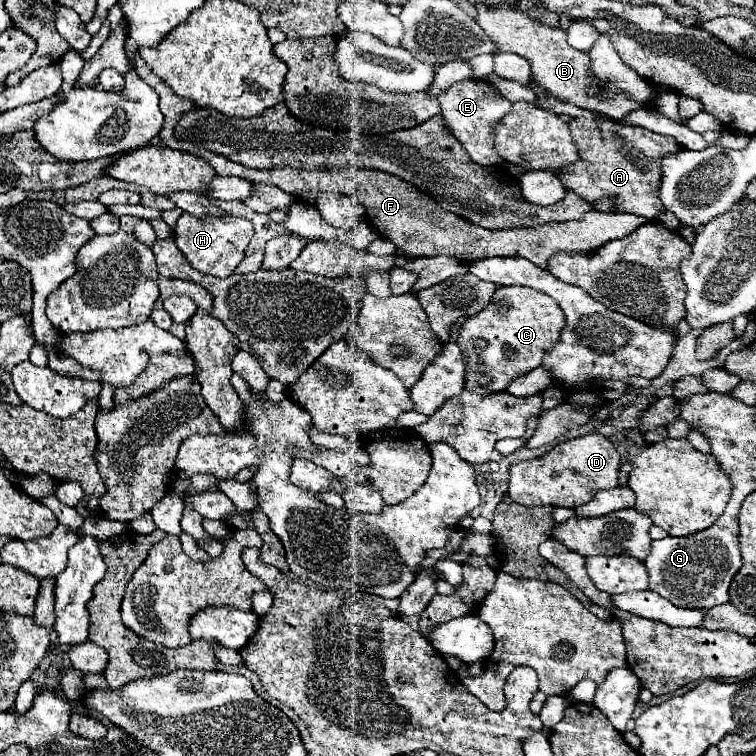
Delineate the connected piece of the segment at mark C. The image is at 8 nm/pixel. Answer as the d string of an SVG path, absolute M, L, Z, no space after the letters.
M525 286L497 288L487 308L471 316L459 330L457 344L465 360L465 388L481 396L507 390L513 378L541 366L543 356L559 342L563 328L565 314L551 296Z

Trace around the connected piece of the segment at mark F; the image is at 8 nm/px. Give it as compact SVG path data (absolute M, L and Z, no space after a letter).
M139 54L133 56L133 66L135 66L137 74L141 76L141 80L145 80L149 86L153 86L157 90L157 94L161 96L159 106L161 106L161 112L165 114L165 130L161 130L161 142L165 146L185 152L193 152L193 154L205 158L215 168L215 172L221 174L221 176L239 176L239 178L247 178L247 180L273 184L273 186L291 194L296 201L304 202L305 199L305 202L308 202L308 200L315 202L319 192L335 192L335 194L355 196L365 206L371 226L383 238L391 240L395 246L401 246L401 250L409 250L411 254L451 256L451 258L457 258L461 262L473 262L473 260L489 258L489 256L521 256L521 258L527 258L529 262L533 262L535 266L545 268L545 262L549 262L549 258L555 252L591 254L597 248L601 248L605 242L609 242L611 238L623 238L623 236L635 232L639 226L649 222L647 218L639 218L637 214L625 214L625 212L605 214L605 212L591 210L583 216L583 220L575 220L575 222L549 222L549 224L543 224L543 226L537 226L537 228L487 230L487 228L471 224L469 220L465 220L465 218L461 218L453 212L445 212L425 192L417 190L413 184L409 184L409 182L405 182L405 180L401 180L393 174L387 174L387 172L359 170L359 168L303 170L303 168L291 168L291 166L265 168L265 170L247 168L243 164L235 164L229 158L223 158L221 154L215 154L215 152L200 148L188 140L177 138L175 136L177 122L181 120L181 116L185 112L193 110L195 104L191 100L177 96L157 74L151 72L151 68L147 68L145 60L141 60Z

